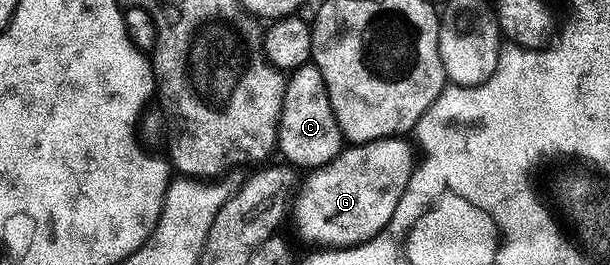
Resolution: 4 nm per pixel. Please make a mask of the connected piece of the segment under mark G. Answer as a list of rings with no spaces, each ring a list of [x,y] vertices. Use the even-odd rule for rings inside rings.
[[[386,137],[364,145],[348,144],[328,165],[314,170],[301,197],[293,203],[293,217],[295,213],[306,239],[315,247],[357,247],[382,231],[393,219],[393,211],[397,211],[397,203],[401,203],[401,195],[405,195],[417,166],[417,153],[415,157],[412,142],[408,141],[403,137]]]

